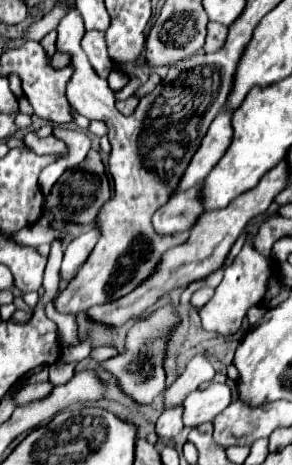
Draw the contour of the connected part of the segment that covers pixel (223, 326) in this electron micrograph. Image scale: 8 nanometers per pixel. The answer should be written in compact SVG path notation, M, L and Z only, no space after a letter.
M247 233L243 249L233 259L233 263L225 269L223 281L215 289L215 295L199 311L203 327L207 331L213 331L213 333L219 333L219 335L235 335L241 329L241 325L243 325L243 321L247 317L247 311L263 301L263 297L267 293L267 275L271 277L273 269L271 267L267 269L267 257L261 255L255 249L253 233Z

